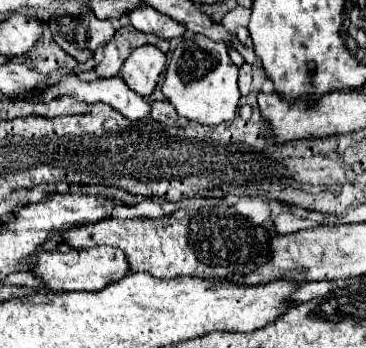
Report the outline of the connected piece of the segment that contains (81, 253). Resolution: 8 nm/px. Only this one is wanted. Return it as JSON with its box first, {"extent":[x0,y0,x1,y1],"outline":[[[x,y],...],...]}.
{"extent":[32,246,130,292],"outline":[[[98,246],[92,250],[68,250],[68,252],[42,252],[38,256],[38,268],[32,272],[42,278],[44,286],[54,292],[68,292],[68,290],[86,290],[98,292],[112,282],[118,282],[130,272],[130,264],[120,248],[112,246]]]}

